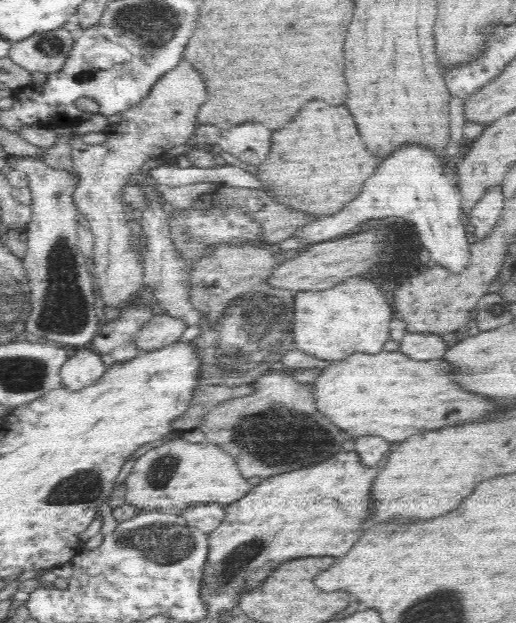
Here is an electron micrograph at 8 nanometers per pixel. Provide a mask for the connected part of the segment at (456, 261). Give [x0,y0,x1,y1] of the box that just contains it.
[295,145,471,273]

